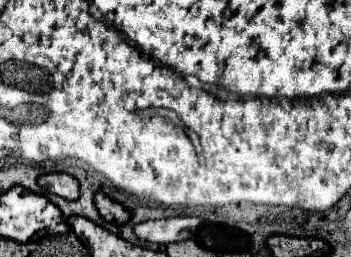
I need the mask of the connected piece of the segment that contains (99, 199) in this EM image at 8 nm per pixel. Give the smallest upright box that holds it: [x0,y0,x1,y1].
[95,193,131,225]

